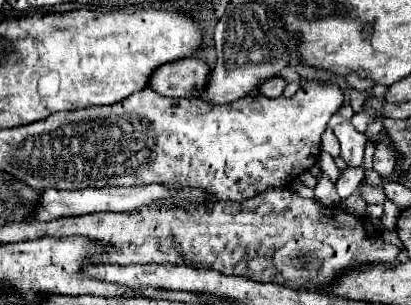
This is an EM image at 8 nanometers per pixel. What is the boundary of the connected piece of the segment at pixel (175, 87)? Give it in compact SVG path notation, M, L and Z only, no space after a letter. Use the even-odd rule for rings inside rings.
M183 58L155 68L151 80L147 82L147 88L159 92L161 96L171 98L195 96L195 92L203 88L207 76L209 76L207 64L195 58Z

